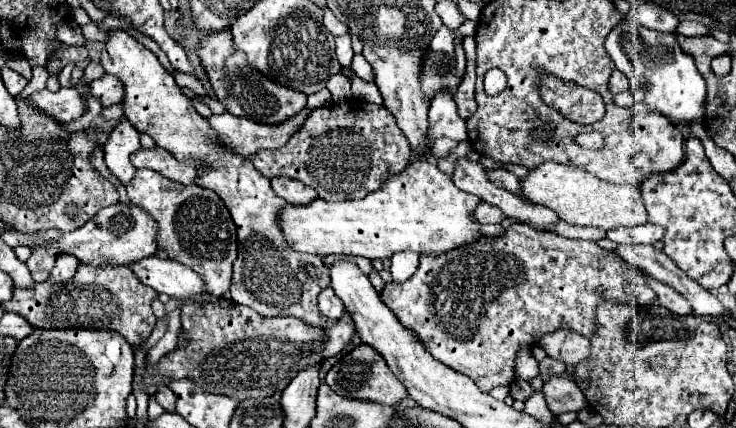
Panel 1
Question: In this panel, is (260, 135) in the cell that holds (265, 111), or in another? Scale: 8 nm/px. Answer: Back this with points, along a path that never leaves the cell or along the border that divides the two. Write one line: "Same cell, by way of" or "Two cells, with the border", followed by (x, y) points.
Two cells, with the border (226, 112), (229, 112), (232, 116), (239, 116), (263, 125), (280, 125), (294, 119), (306, 107)

